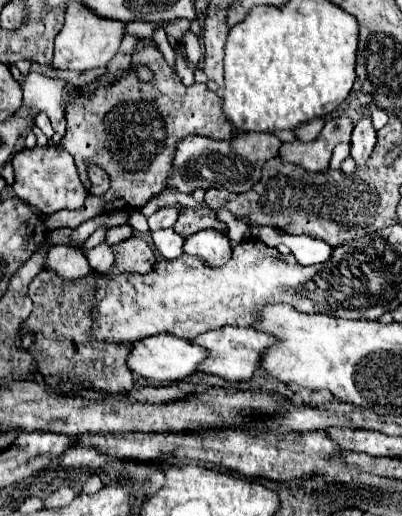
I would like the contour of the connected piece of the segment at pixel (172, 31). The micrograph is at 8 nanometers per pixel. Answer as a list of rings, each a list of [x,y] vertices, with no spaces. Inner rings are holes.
[[[176,19],[176,21],[172,21],[172,23],[166,25],[166,33],[170,37],[174,37],[178,43],[182,43],[182,37],[184,37],[184,33],[188,29],[190,29],[190,23],[186,19]]]

